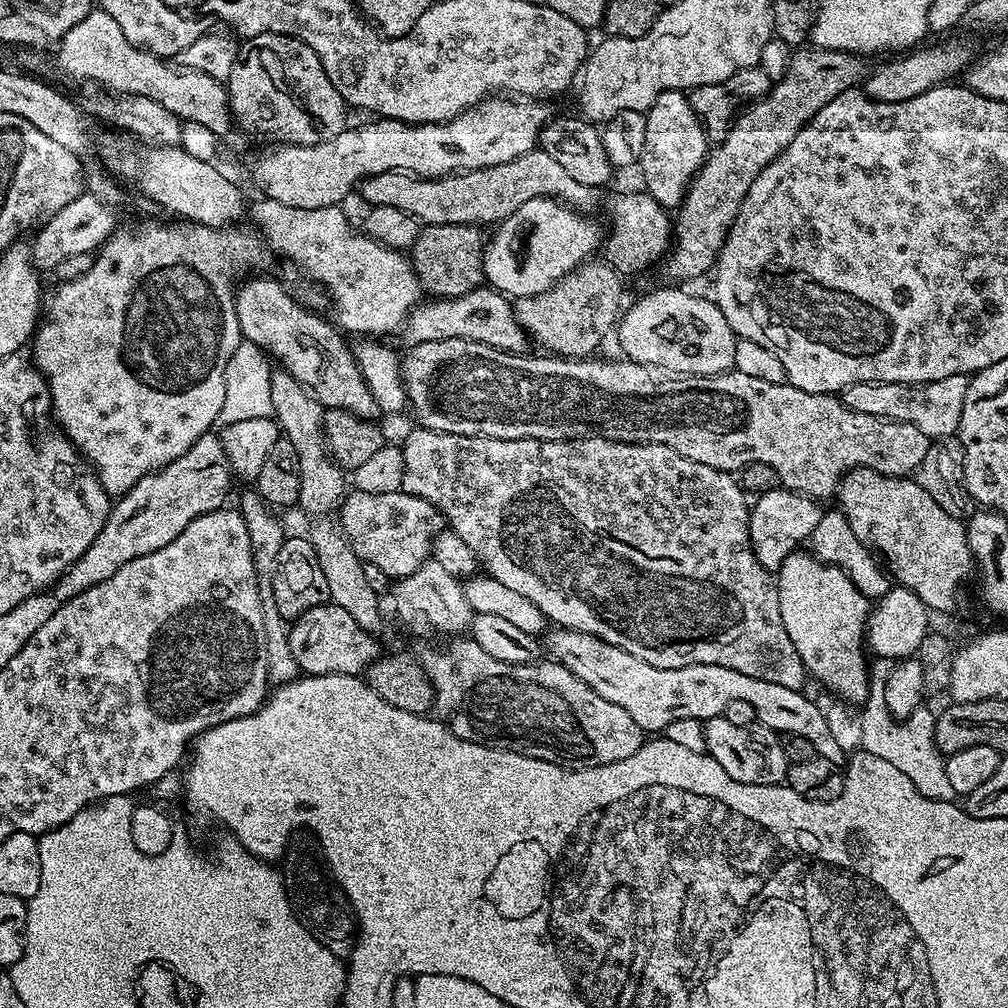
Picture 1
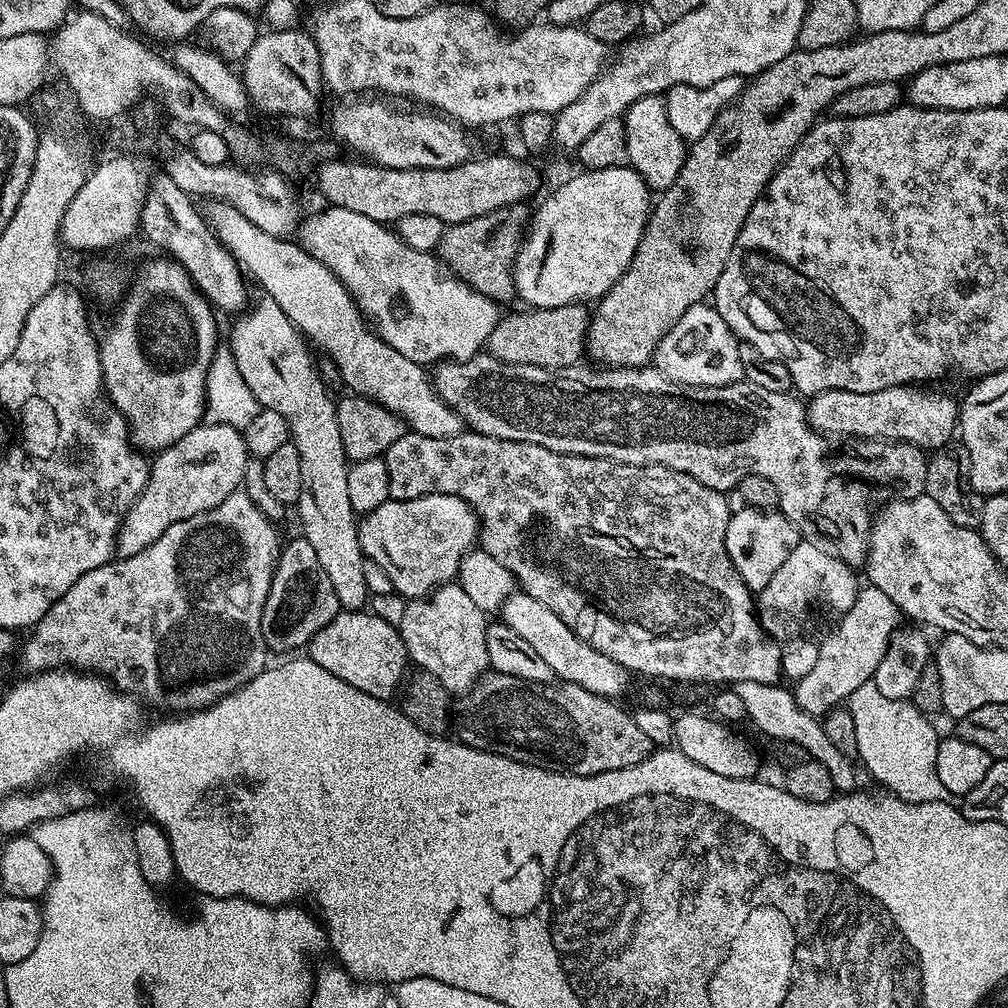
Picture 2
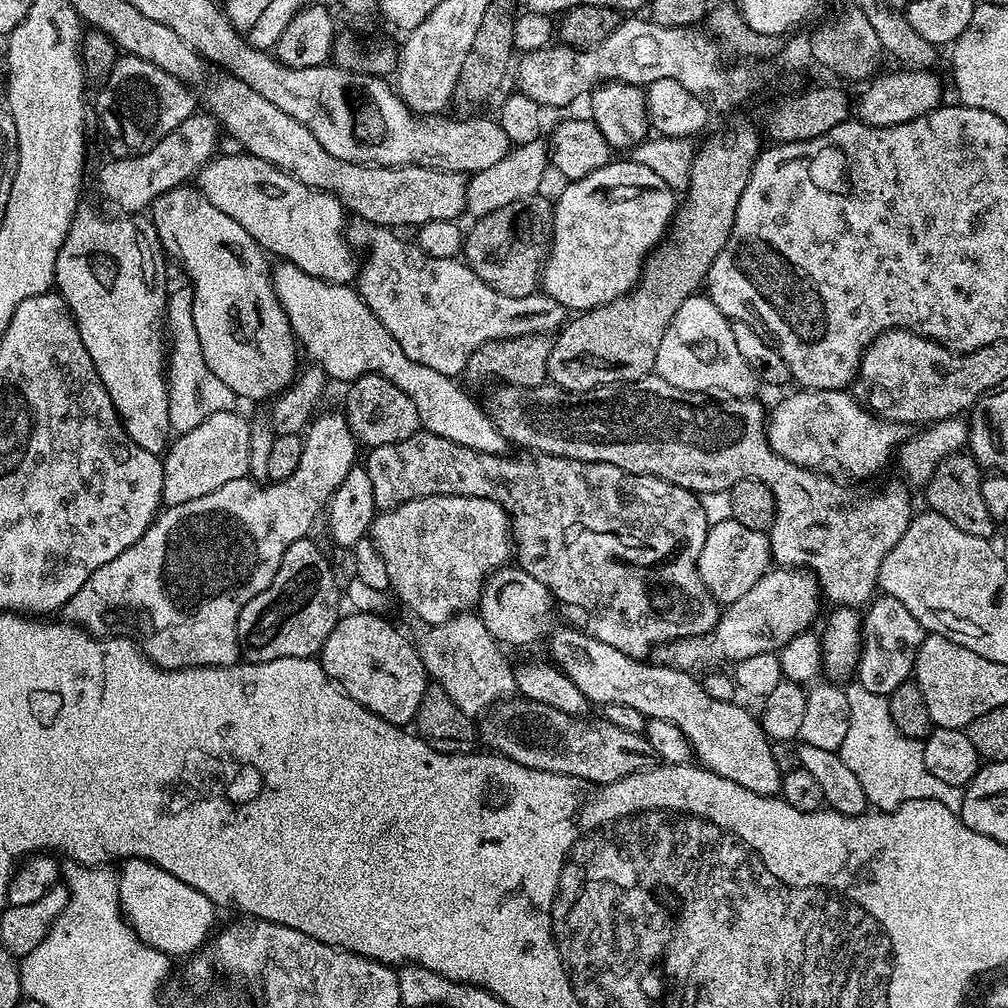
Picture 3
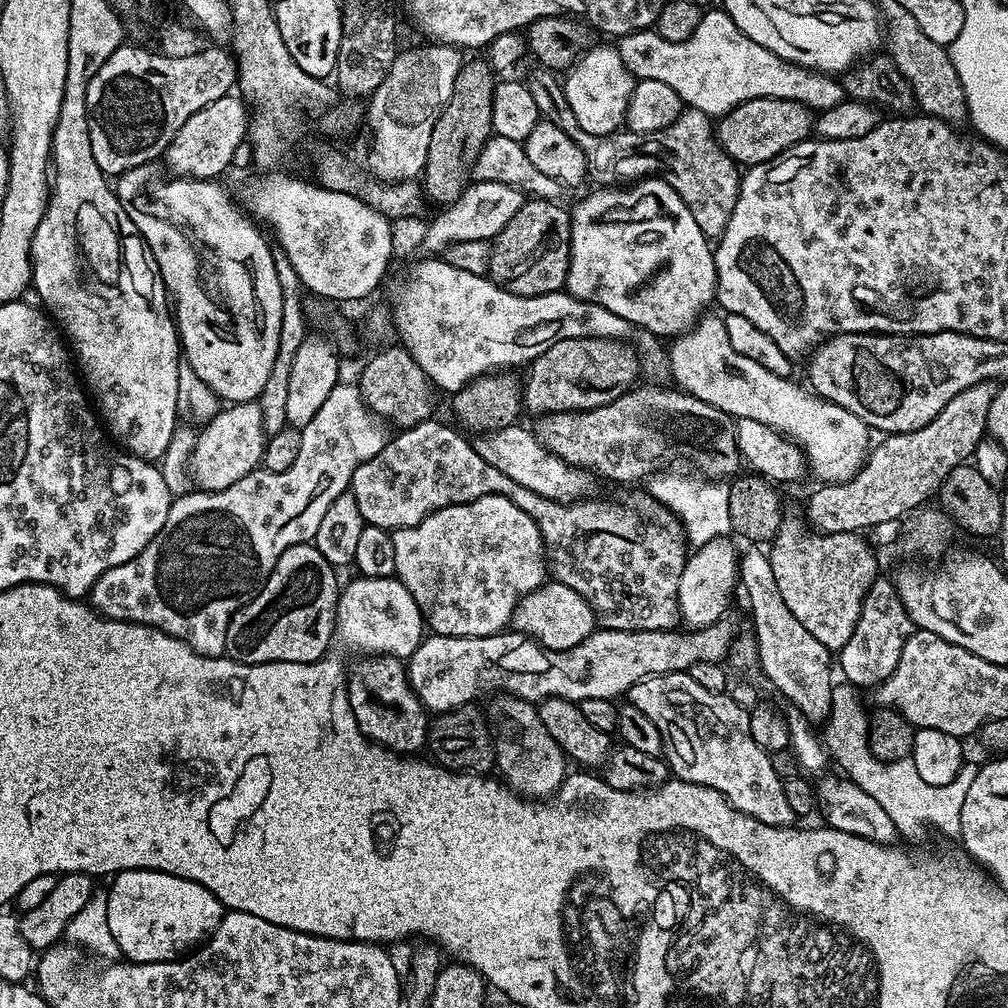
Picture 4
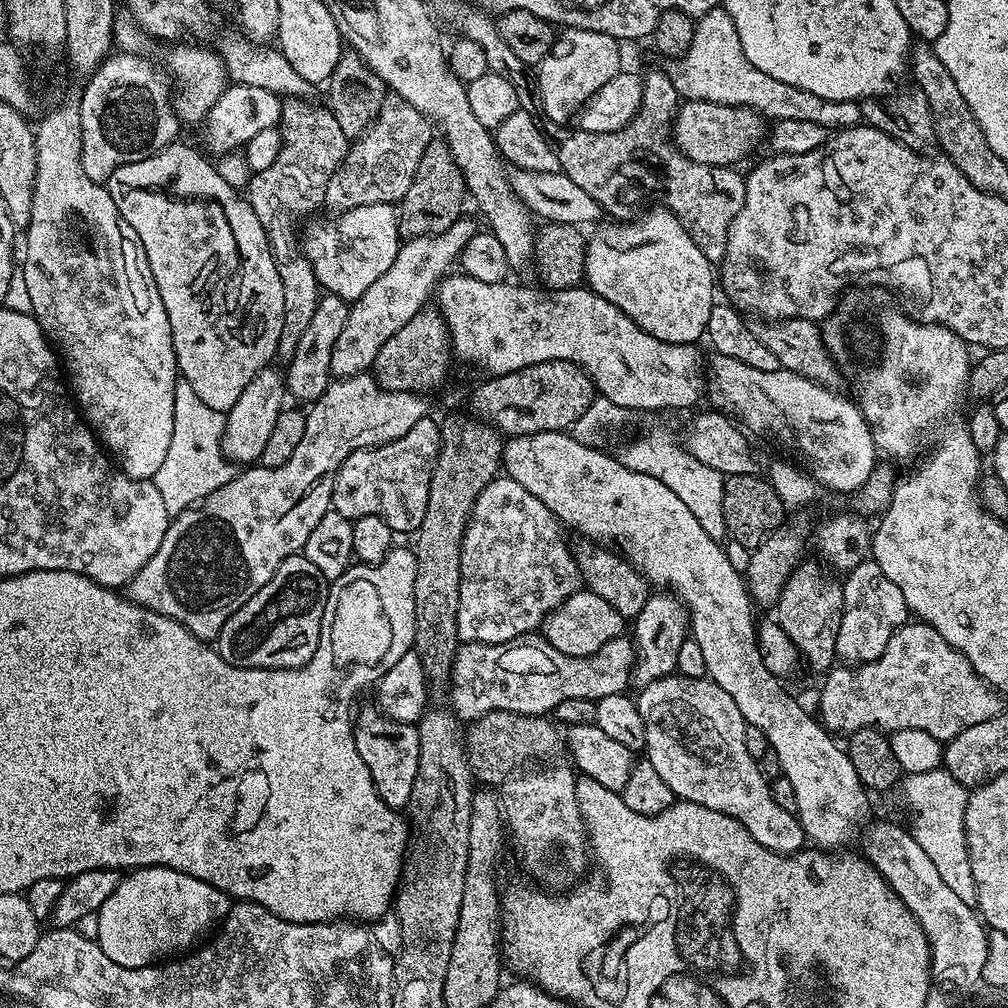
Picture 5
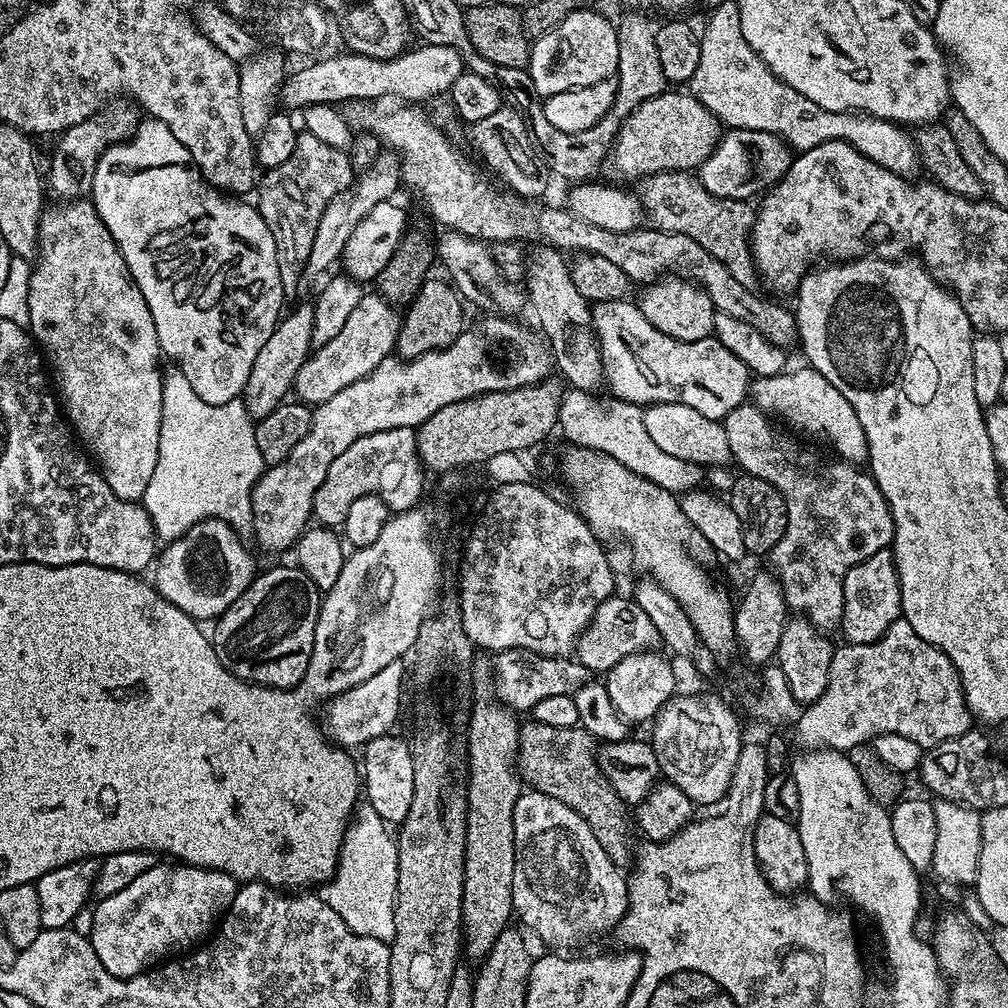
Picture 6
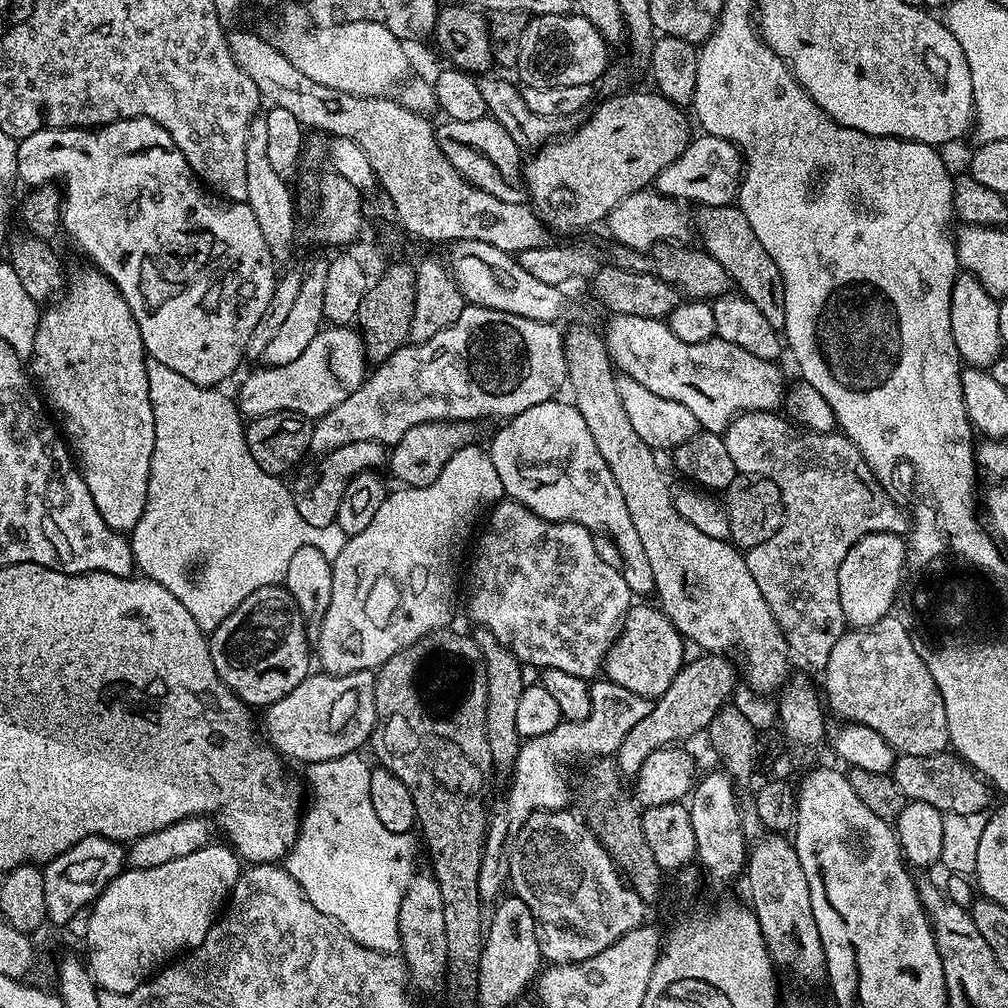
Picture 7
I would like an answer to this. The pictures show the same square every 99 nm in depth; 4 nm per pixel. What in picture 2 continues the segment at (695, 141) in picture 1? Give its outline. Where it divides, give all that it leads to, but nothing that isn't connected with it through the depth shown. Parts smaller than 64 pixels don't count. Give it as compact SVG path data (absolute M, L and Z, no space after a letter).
M664 96L638 98L638 102L629 106L622 119L626 130L628 164L647 182L649 189L669 188L678 178L684 165L686 141L680 136L678 130L674 130L674 126L670 126Z

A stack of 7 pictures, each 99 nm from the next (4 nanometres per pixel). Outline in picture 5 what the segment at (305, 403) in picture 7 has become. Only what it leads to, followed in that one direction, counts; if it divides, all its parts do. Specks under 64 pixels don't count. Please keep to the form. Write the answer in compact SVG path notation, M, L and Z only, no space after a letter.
M461 218L442 234L415 236L397 247L390 270L374 281L366 294L351 301L346 326L342 326L342 334L338 334L338 342L334 342L334 354L330 354L333 377L357 376L359 372L368 372L375 365L378 350L382 350L386 341L394 338L394 334L398 334L398 330L402 330L402 326L406 326L406 322L410 322L410 318L414 318L414 314L418 314L418 310L429 303L437 284L451 269L448 267L459 261L460 251L477 230L478 224Z

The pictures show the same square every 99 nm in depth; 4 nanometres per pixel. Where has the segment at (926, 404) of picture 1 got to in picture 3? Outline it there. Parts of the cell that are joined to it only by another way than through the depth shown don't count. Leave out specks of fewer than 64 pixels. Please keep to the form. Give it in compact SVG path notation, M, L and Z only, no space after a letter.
M796 390L766 420L768 444L782 458L828 478L872 476L906 439L905 425L875 416L848 390Z

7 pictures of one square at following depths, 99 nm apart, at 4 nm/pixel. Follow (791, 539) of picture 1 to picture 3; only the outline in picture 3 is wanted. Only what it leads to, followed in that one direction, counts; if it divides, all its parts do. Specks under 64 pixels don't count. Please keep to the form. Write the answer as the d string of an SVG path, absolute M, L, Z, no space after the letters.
M730 519L709 527L706 542L702 546L702 554L698 554L696 565L706 590L716 599L717 604L727 606L738 598L742 598L742 594L746 594L746 590L750 590L750 586L754 586L754 582L758 582L758 578L762 578L765 572L769 571L772 563L771 539L765 533L750 530L750 526L742 526L742 522Z

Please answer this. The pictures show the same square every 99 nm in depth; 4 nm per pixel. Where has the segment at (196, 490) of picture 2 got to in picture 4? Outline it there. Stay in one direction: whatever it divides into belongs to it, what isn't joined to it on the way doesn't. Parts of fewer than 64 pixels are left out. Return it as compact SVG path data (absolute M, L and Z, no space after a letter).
M259 403L228 404L203 425L196 438L190 461L190 476L195 487L202 492L226 490L238 478L257 471L264 459L264 423Z

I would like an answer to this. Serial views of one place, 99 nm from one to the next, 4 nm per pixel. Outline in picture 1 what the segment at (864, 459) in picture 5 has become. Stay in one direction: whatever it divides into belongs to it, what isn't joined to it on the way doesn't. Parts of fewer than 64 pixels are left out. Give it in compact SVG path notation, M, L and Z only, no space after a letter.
M668 286L658 292L644 296L632 309L625 311L618 320L620 344L624 347L623 355L635 364L651 364L657 370L667 370L672 374L687 374L689 376L717 376L732 368L734 362L734 346L737 335L726 322L720 307L711 299L703 300L700 296L691 296L683 292L683 287Z

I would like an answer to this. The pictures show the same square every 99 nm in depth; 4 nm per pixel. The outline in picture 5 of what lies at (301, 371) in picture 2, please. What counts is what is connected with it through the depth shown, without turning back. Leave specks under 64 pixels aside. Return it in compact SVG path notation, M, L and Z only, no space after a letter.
M118 169L114 170L108 176L106 187L110 198L114 198L114 206L118 206L120 217L134 230L134 234L146 254L146 262L150 262L150 270L154 274L158 294L162 294L162 306L166 306L166 318L170 318L170 334L174 342L174 354L179 375L186 382L190 382L190 386L194 386L194 394L198 394L198 398L202 398L202 402L206 402L206 406L226 414L234 406L234 402L238 402L238 398L242 398L242 390L246 390L246 386L250 386L252 379L262 369L273 363L282 334L282 278L278 278L278 266L272 257L272 251L266 238L266 230L262 226L262 222L258 222L258 214L254 214L247 199L220 176L212 176L212 196L206 199L180 196L168 190L160 192L164 190L157 190L155 187L124 186L120 184L119 177L121 177L121 172Z

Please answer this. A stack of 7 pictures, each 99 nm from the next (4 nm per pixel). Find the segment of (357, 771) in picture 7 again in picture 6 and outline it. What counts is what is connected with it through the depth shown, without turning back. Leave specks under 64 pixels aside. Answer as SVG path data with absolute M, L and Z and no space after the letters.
M361 803L344 833L336 874L326 884L328 905L350 930L385 942L394 938L394 902L398 886L397 837L388 832L391 832L389 825L374 814L374 806Z

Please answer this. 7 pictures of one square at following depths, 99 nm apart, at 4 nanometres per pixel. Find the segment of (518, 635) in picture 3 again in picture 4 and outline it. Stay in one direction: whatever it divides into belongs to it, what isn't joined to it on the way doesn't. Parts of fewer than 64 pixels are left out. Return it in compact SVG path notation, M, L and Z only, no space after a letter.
M545 582L538 590L526 594L512 611L511 627L531 640L537 640L544 648L565 652L578 646L592 632L597 631L596 611L588 605L586 598L570 586Z

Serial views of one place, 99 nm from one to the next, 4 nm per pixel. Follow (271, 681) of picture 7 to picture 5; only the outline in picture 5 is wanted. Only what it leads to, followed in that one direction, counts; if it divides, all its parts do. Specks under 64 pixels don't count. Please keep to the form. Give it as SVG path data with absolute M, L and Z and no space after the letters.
M303 554L287 556L270 582L250 598L222 626L214 647L228 664L239 668L300 668L318 650L330 581Z

